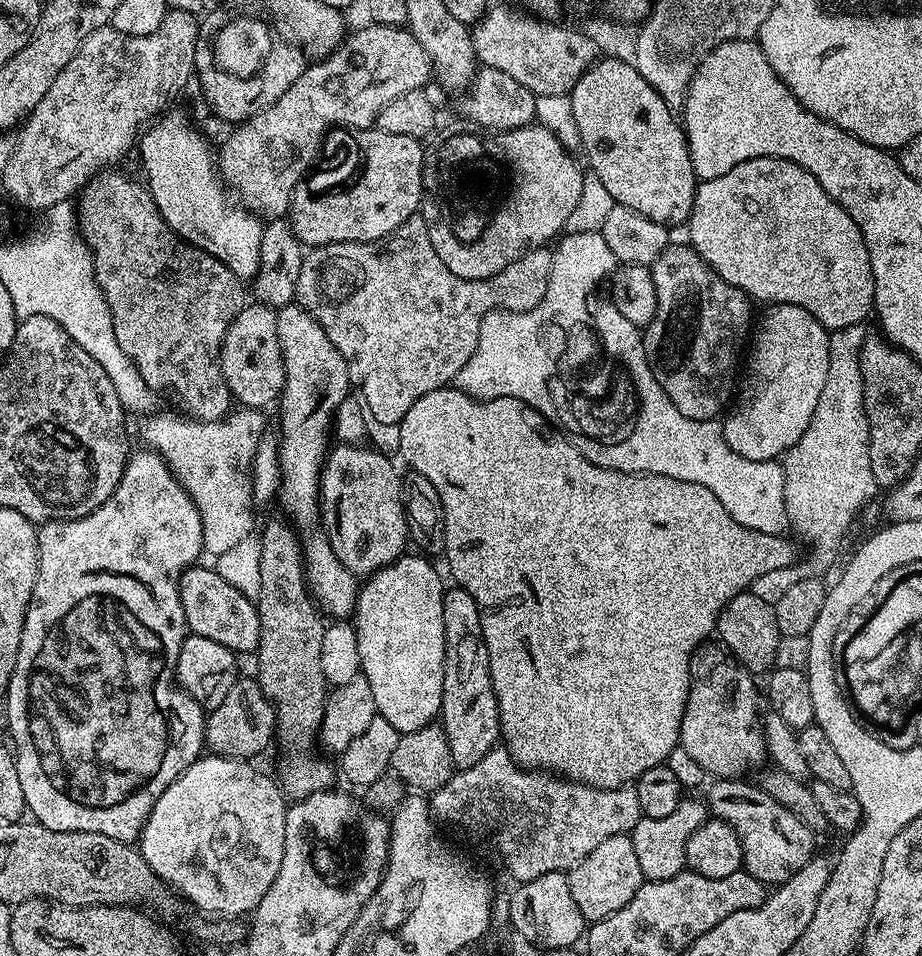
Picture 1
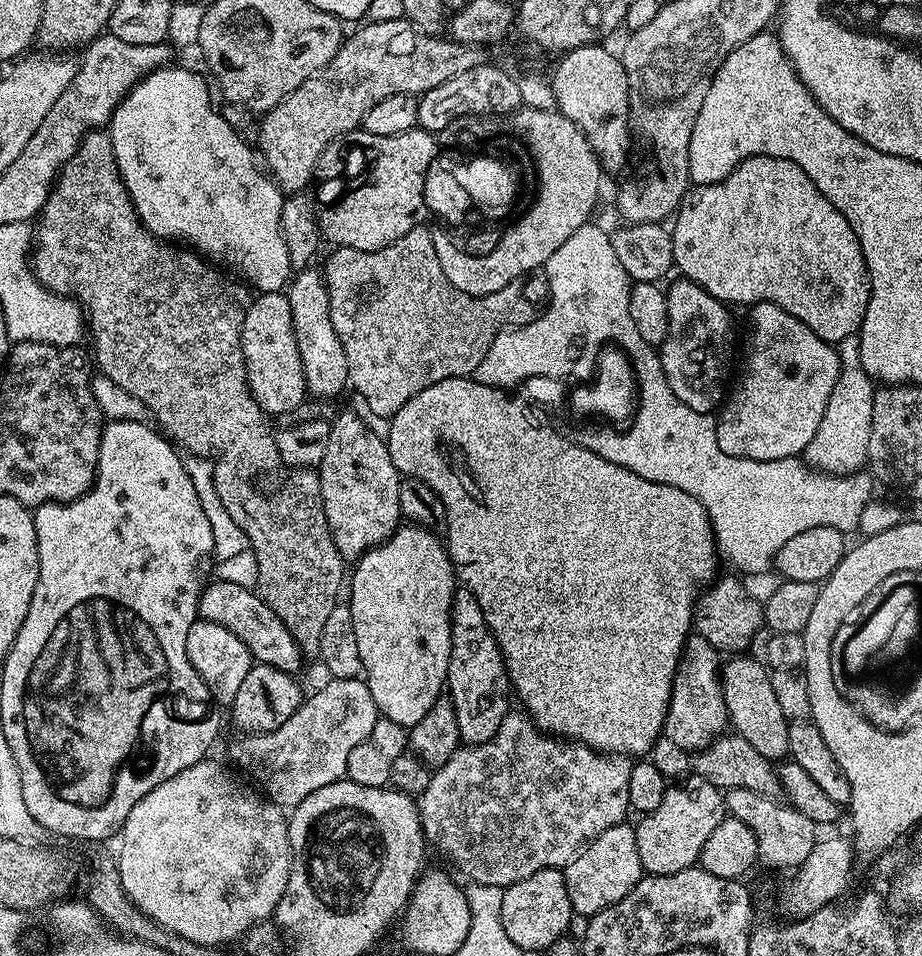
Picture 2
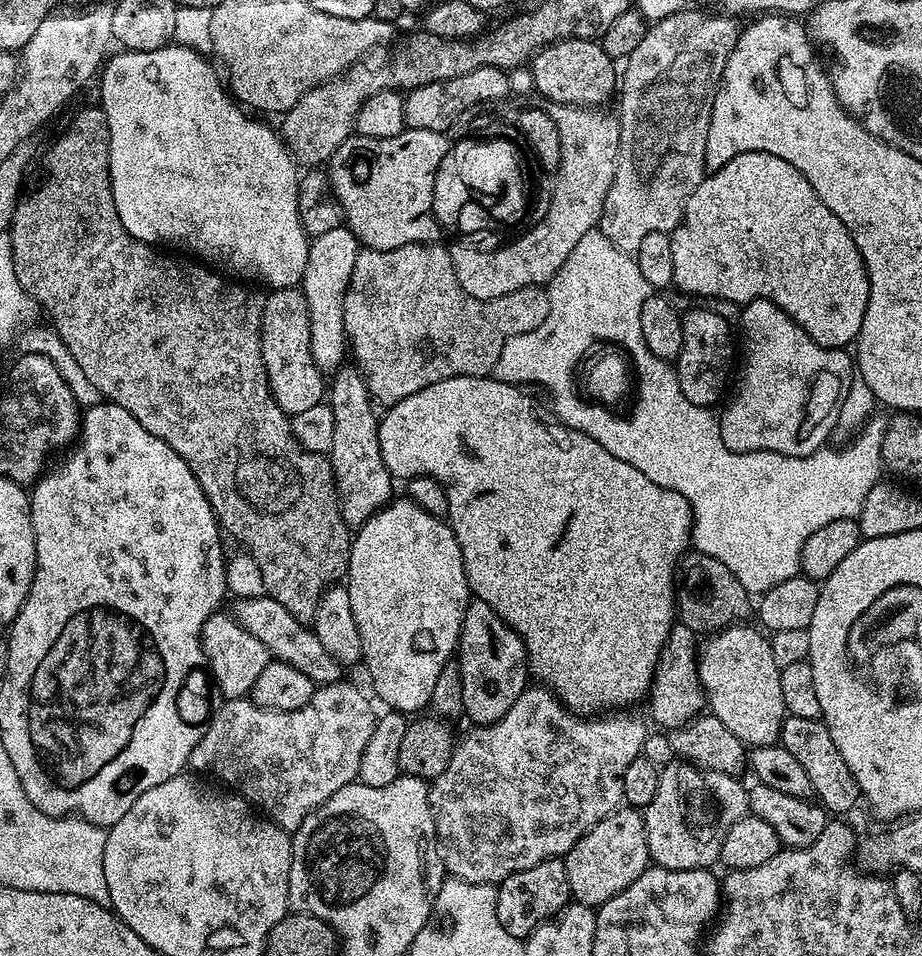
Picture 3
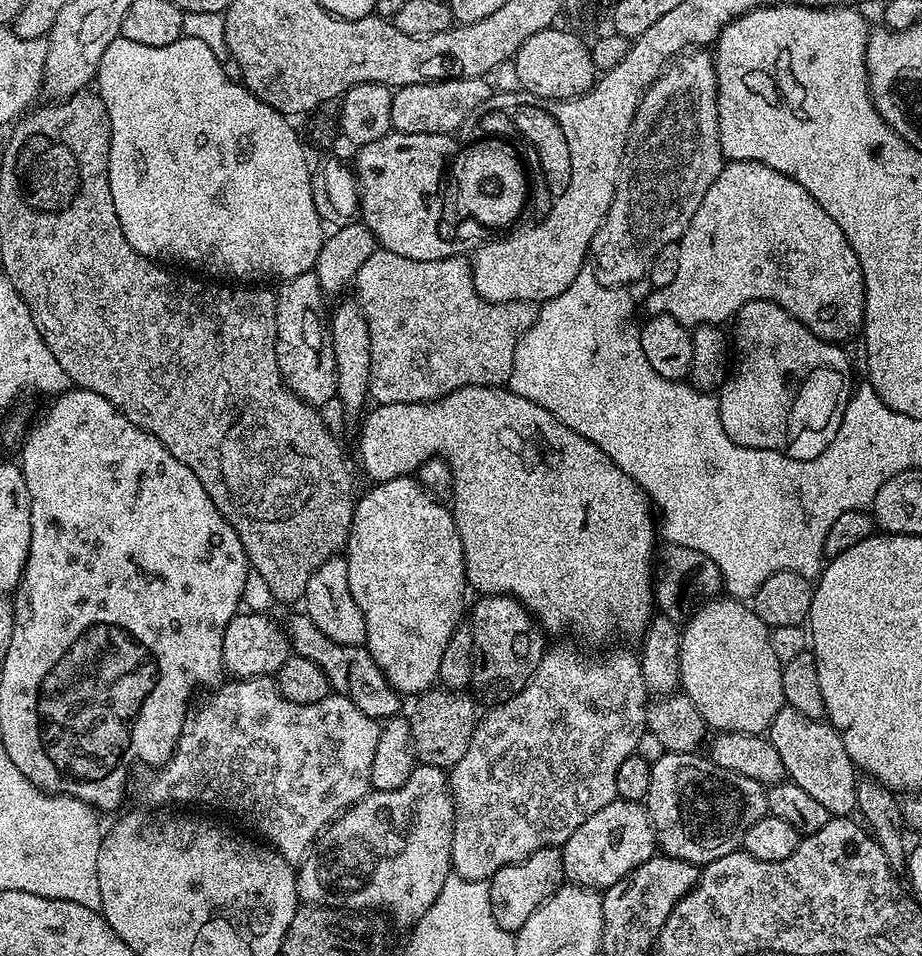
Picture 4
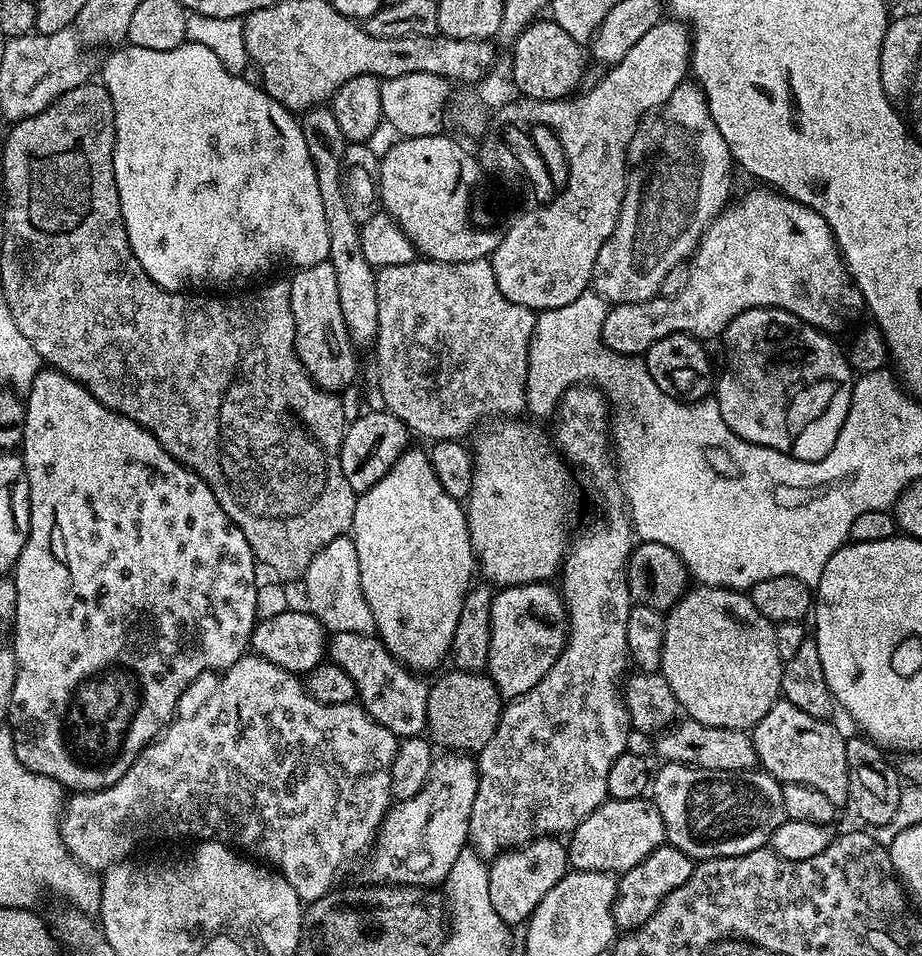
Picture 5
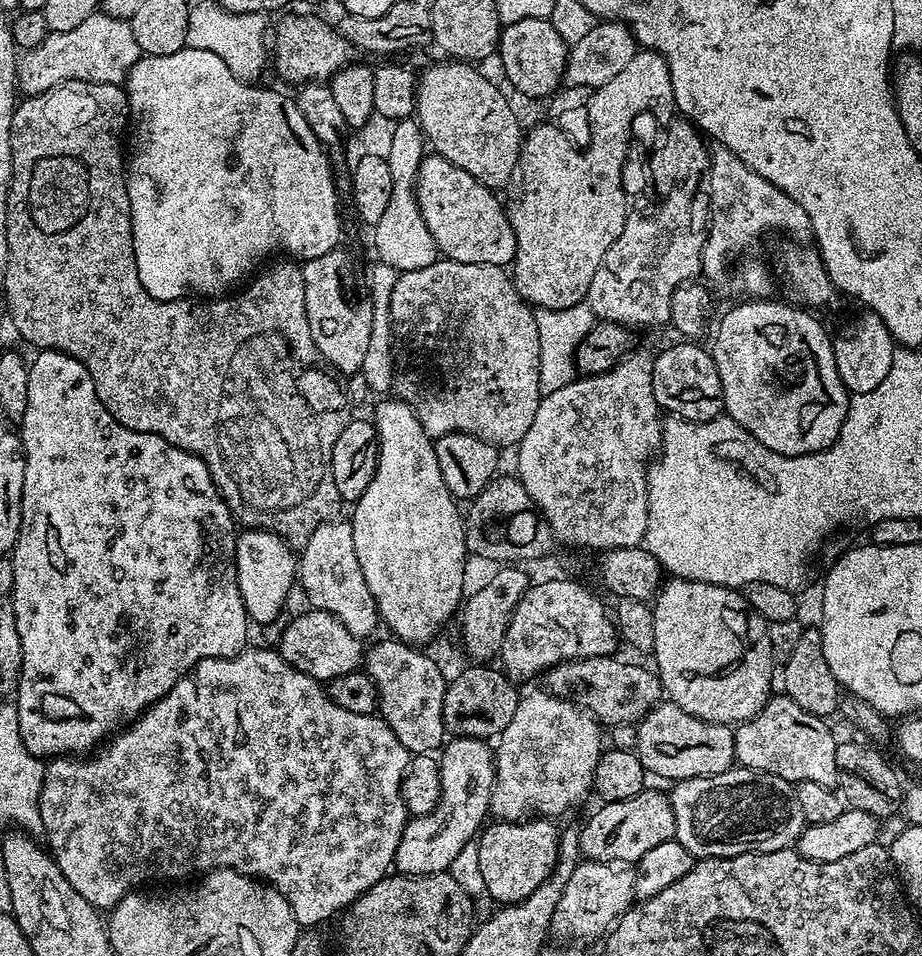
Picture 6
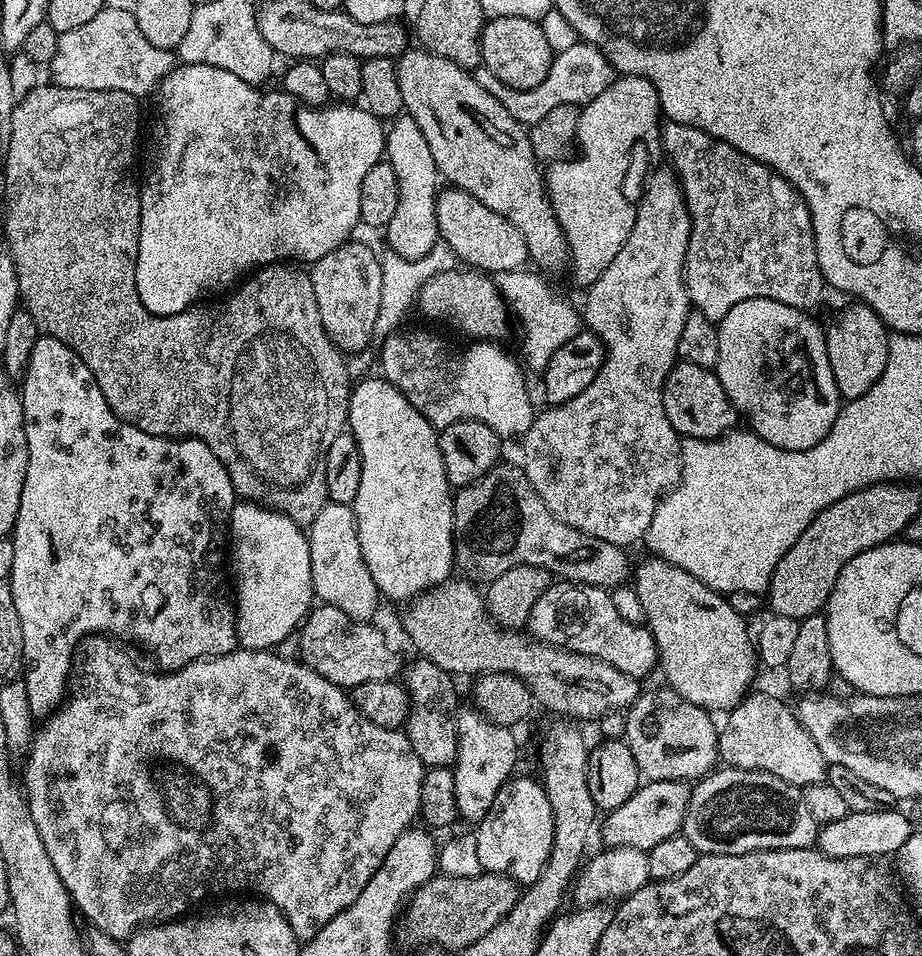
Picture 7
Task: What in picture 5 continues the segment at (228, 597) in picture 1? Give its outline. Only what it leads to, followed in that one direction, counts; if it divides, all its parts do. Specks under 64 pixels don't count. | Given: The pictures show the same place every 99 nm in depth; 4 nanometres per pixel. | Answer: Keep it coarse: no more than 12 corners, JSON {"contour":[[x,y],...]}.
{"contour":[[331,633],[326,656],[397,738],[427,729],[429,681],[379,636]]}

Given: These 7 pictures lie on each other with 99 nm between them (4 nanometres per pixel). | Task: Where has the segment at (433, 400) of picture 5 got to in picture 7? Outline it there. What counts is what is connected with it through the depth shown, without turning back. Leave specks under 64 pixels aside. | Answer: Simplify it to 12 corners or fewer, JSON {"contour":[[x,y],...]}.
{"contour":[[453,270],[418,309],[476,342],[500,342],[510,309],[491,275]]}

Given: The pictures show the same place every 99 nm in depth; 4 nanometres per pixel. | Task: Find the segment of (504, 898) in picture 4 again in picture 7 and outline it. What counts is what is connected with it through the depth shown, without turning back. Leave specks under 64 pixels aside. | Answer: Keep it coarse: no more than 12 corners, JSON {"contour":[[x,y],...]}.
{"contour":[[513,775],[475,825],[485,873],[536,881],[554,846],[539,779]]}

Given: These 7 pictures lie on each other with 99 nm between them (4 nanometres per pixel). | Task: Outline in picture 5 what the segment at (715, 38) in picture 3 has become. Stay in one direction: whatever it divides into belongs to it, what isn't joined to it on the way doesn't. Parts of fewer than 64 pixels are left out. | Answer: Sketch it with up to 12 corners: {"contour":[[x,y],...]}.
{"contour":[[695,82],[627,177],[591,287],[660,295],[724,211],[734,169]]}

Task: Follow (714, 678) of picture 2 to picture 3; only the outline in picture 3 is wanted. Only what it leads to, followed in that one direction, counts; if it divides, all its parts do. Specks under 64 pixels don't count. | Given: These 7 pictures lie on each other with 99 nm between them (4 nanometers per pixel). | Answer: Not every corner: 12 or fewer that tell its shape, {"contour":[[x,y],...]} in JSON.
{"contour":[[673,623],[646,705],[681,728],[705,711],[697,633]]}

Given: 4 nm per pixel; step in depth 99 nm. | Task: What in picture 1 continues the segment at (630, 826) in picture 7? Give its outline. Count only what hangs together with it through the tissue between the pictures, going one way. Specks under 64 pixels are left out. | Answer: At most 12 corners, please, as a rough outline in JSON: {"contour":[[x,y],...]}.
{"contour":[[628,834],[567,869],[588,922],[618,914],[646,882]]}

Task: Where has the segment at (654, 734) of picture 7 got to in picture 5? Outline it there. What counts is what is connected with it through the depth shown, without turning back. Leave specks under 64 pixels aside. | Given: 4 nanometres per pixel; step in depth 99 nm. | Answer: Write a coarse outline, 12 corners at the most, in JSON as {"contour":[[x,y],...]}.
{"contour":[[681,719],[654,740],[661,761],[715,772],[757,767],[751,735]]}

